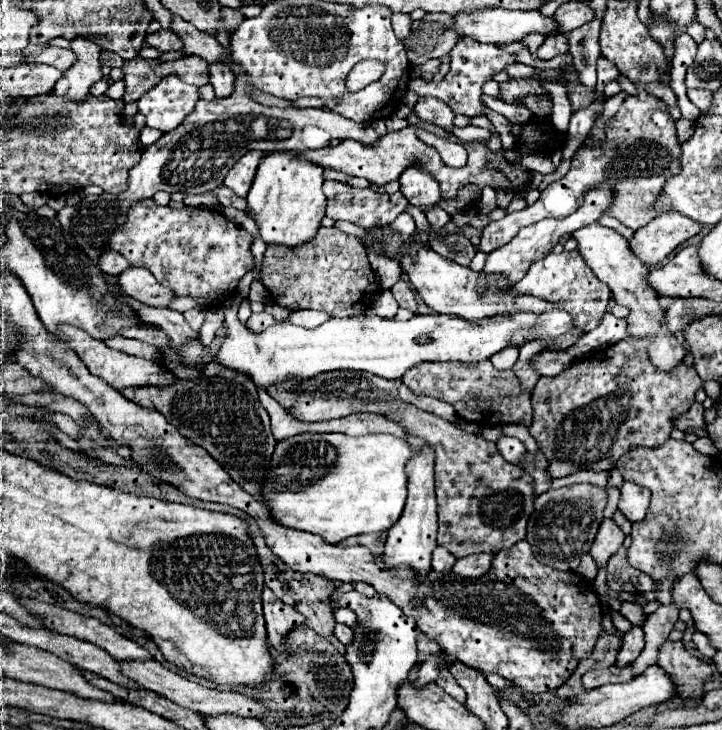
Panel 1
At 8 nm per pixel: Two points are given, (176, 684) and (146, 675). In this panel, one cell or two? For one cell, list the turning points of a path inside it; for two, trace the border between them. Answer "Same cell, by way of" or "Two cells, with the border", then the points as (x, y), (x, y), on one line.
Same cell, by way of (161, 680)

